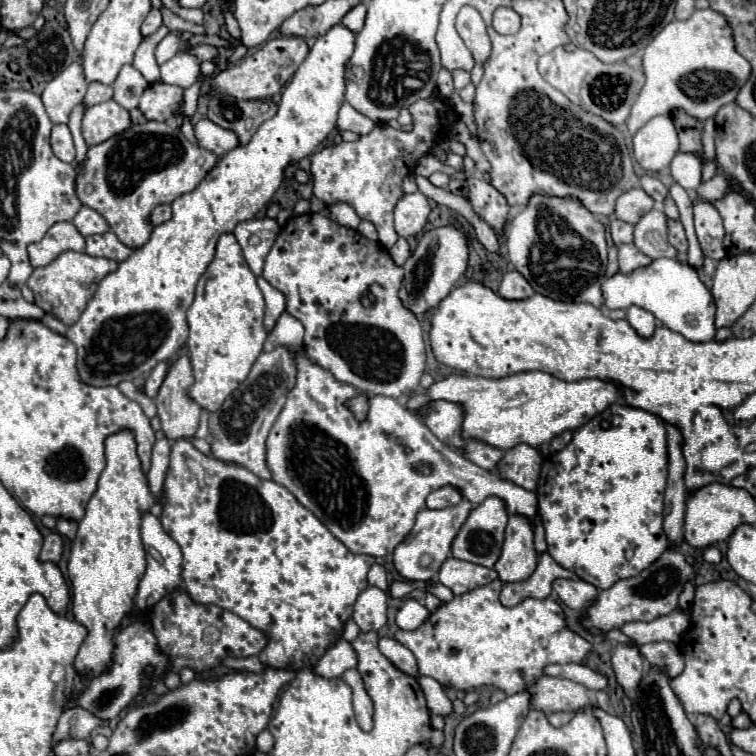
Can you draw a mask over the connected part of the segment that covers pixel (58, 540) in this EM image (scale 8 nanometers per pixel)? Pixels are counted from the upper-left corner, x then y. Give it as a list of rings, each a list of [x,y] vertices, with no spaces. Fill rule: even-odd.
[[[50,532],[46,538],[44,538],[44,546],[42,546],[42,552],[40,552],[40,560],[46,562],[58,562],[60,556],[62,556],[62,550],[64,550],[64,540],[58,532]]]

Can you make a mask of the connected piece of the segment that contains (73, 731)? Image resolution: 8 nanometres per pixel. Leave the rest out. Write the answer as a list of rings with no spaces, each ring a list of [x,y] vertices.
[[[72,706],[66,708],[58,720],[56,732],[54,732],[54,740],[62,740],[62,736],[78,736],[78,738],[86,738],[90,736],[98,726],[102,724],[102,718],[98,718],[96,714],[88,712],[82,706]]]

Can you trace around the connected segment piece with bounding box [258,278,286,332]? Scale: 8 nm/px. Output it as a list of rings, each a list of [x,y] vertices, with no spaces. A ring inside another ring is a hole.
[[[258,278],[258,286],[264,294],[266,300],[266,316],[264,316],[264,326],[268,332],[272,332],[276,320],[280,318],[282,312],[286,312],[286,298],[280,290],[276,290],[274,286],[270,286],[264,278]]]

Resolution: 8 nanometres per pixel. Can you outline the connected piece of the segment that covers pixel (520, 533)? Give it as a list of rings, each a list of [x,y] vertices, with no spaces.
[[[512,514],[508,518],[502,554],[494,566],[502,582],[526,580],[526,576],[534,572],[534,564],[538,562],[538,556],[532,538],[534,532],[530,520],[526,516]]]

